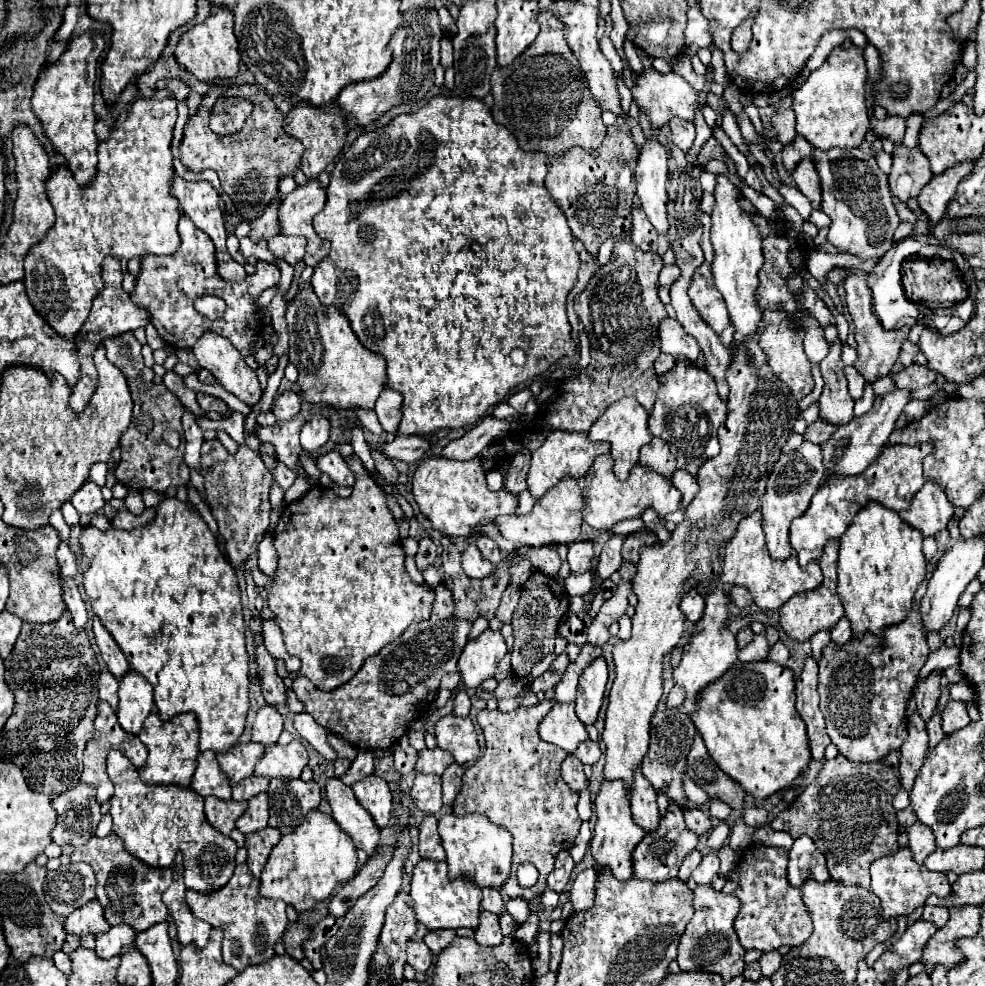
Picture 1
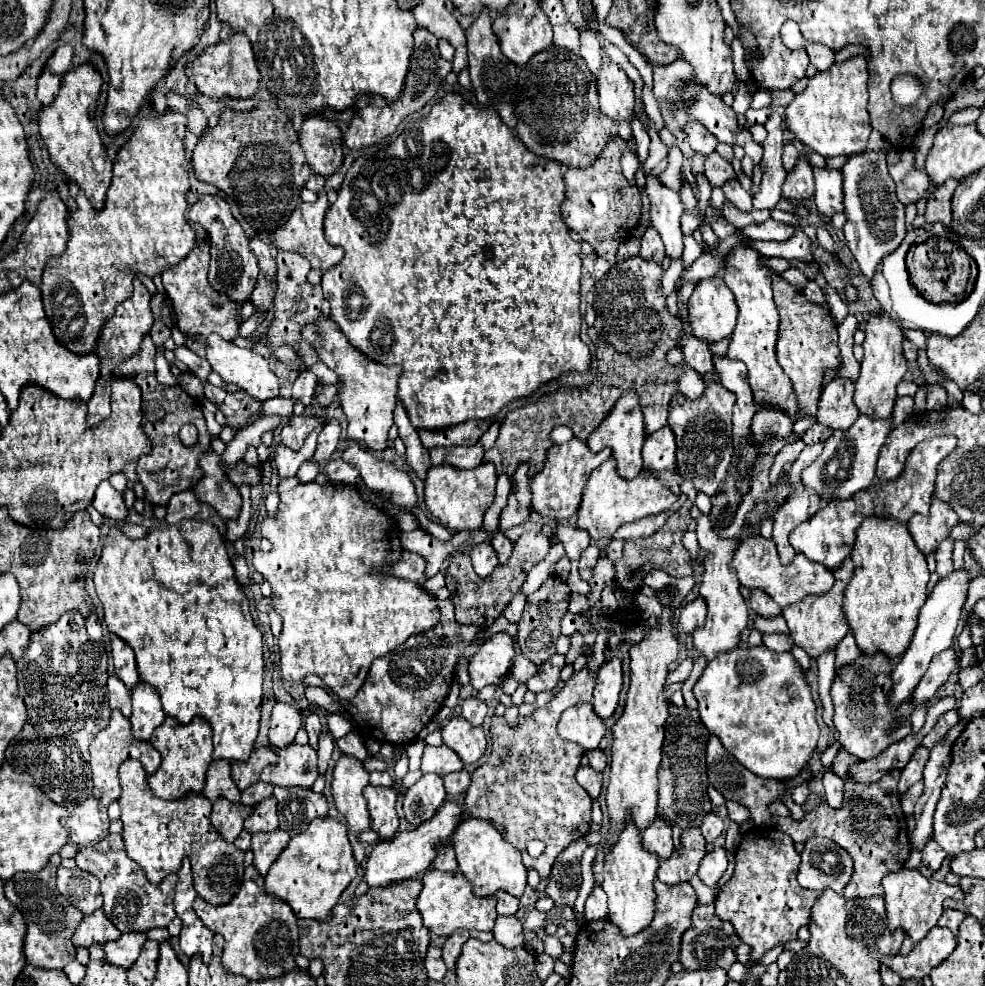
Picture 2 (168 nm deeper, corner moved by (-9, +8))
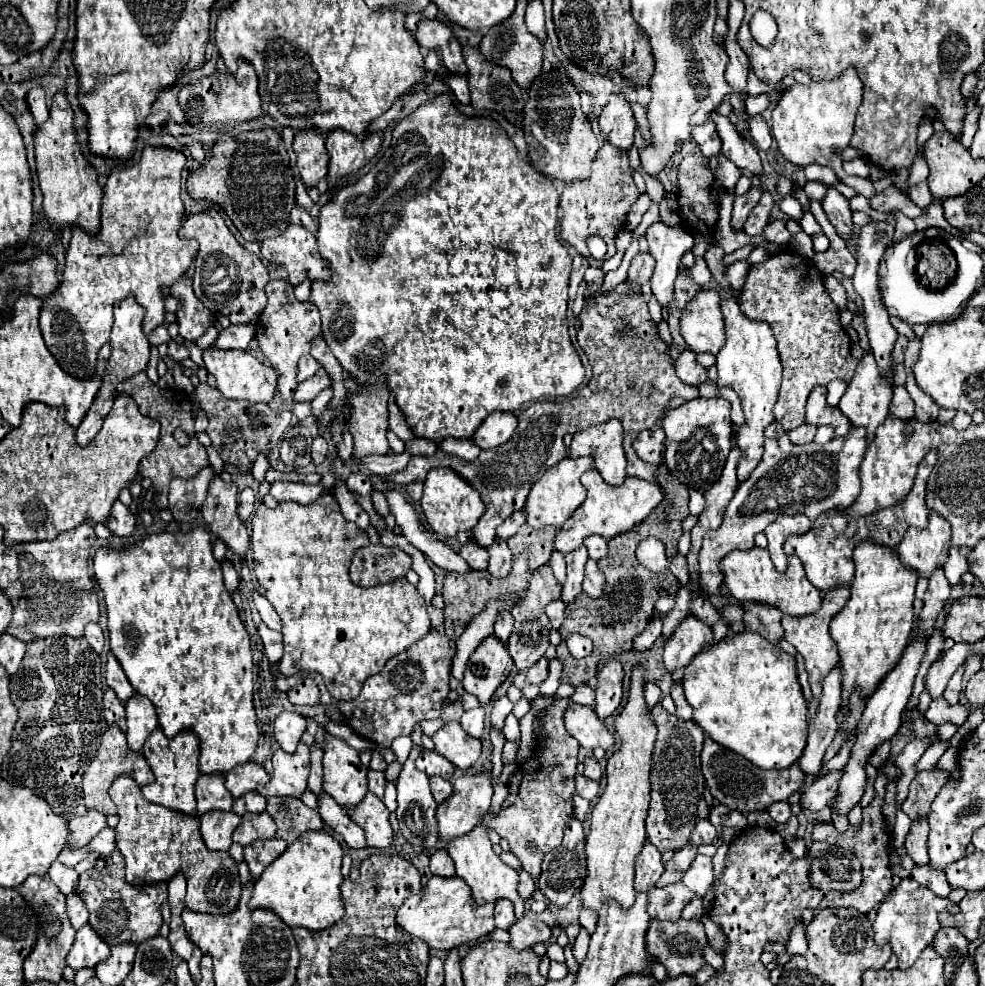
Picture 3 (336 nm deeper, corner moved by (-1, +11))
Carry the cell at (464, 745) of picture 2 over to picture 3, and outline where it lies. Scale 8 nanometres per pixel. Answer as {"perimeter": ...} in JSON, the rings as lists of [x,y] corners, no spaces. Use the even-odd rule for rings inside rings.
{"perimeter":[[[457,721],[445,723],[445,727],[431,739],[435,743],[435,751],[463,771],[469,769],[481,755],[481,741],[469,737]]]}

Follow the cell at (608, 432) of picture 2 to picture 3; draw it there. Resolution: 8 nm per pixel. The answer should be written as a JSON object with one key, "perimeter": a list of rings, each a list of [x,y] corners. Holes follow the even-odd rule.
{"perimeter":[[[609,421],[605,425],[589,427],[573,435],[569,445],[569,457],[591,455],[595,469],[609,485],[621,485],[625,481],[625,453],[623,453],[623,429],[621,421]]]}

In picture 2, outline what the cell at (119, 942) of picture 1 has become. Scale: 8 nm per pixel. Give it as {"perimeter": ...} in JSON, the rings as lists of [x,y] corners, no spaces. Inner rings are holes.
{"perimeter":[[[125,932],[119,940],[111,940],[105,944],[105,960],[115,966],[129,968],[137,960],[145,940],[147,936],[141,932]]]}

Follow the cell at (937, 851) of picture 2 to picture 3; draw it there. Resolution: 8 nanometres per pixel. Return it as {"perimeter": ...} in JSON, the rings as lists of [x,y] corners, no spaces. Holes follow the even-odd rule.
{"perimeter":[[[915,865],[913,871],[911,871],[911,877],[919,885],[931,889],[937,897],[949,897],[949,893],[951,893],[951,885],[947,883],[947,877],[945,877],[943,871],[937,873],[937,869],[929,869],[927,865],[923,865],[923,867]]]}

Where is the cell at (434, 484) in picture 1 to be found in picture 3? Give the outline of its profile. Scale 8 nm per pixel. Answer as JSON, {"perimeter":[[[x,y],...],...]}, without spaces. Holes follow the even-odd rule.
{"perimeter":[[[431,469],[425,479],[421,509],[431,531],[441,537],[455,539],[459,531],[471,531],[477,525],[477,521],[485,513],[485,503],[481,501],[479,493],[469,483],[465,483],[465,479],[457,477],[457,473],[453,473],[451,469]]]}

